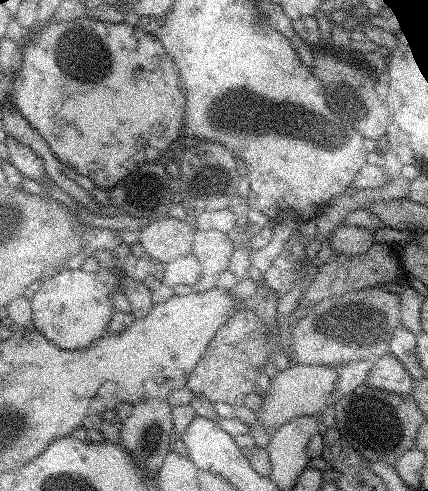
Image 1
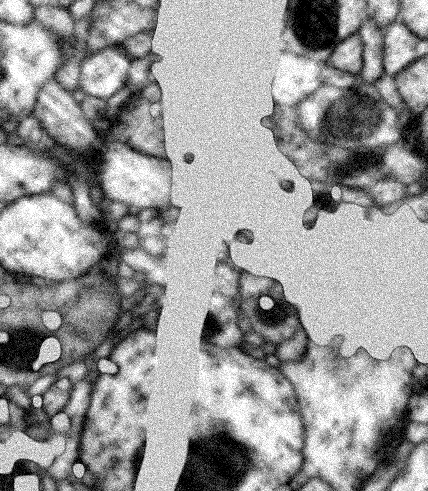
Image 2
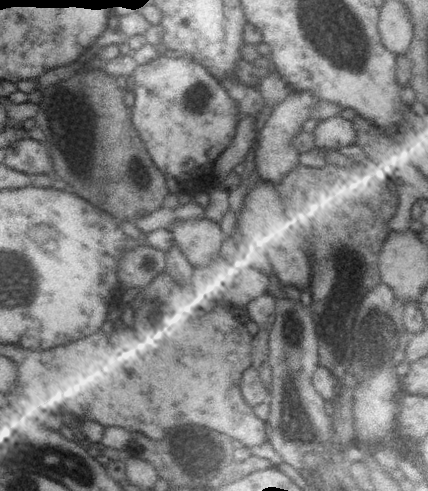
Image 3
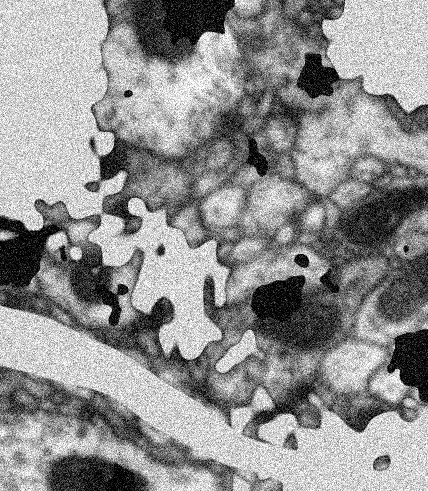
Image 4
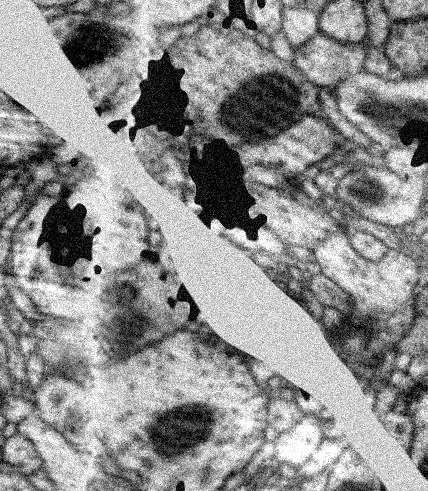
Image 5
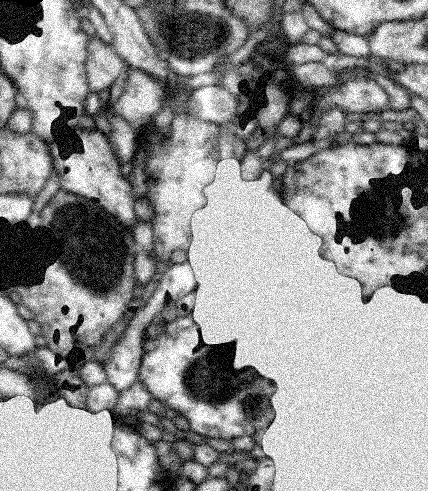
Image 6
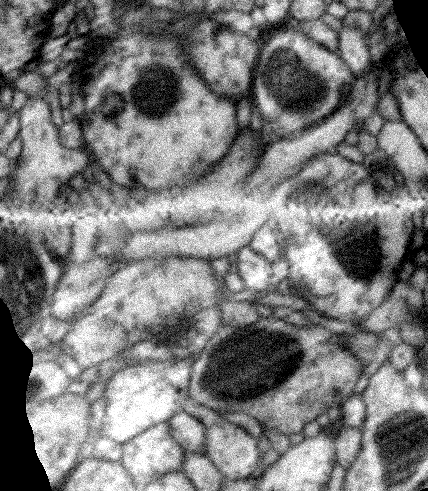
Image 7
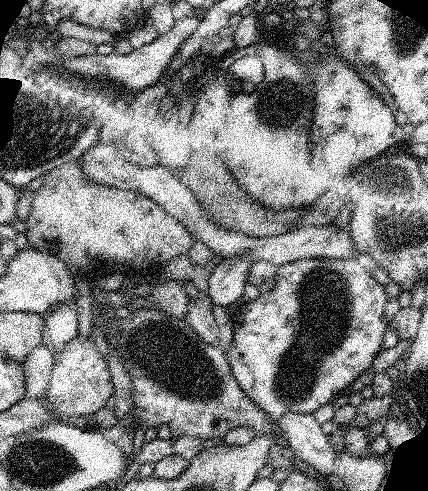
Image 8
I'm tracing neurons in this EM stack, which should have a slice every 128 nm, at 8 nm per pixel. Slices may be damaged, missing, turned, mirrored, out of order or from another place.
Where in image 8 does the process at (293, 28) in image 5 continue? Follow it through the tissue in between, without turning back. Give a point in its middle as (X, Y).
(61, 325)

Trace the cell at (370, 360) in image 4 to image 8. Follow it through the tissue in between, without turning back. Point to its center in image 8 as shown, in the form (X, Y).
(12, 334)

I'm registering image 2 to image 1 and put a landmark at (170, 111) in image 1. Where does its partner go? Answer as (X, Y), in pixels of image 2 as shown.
(262, 391)

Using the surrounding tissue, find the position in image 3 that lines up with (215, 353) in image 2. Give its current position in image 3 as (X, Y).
(101, 256)

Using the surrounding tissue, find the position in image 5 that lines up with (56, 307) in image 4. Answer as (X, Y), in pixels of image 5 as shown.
(23, 220)

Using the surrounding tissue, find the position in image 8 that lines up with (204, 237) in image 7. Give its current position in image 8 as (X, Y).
(216, 230)

